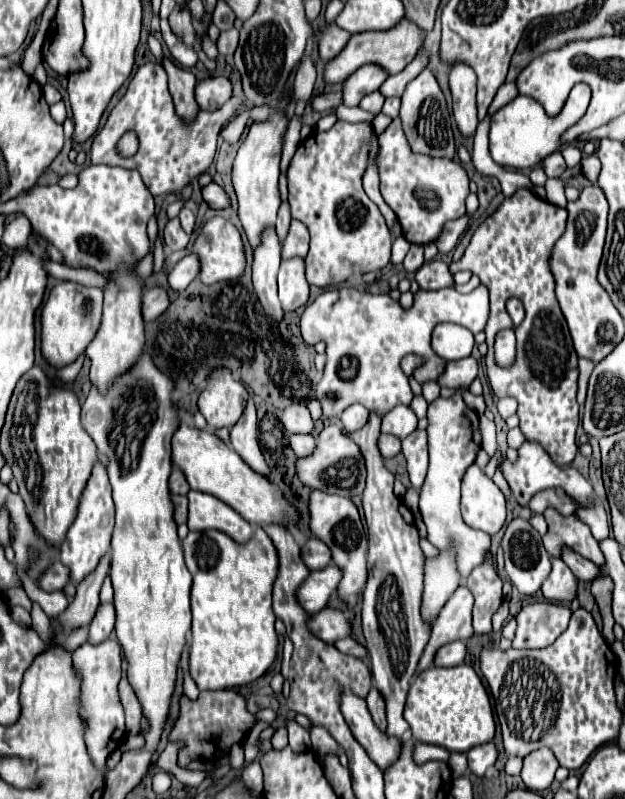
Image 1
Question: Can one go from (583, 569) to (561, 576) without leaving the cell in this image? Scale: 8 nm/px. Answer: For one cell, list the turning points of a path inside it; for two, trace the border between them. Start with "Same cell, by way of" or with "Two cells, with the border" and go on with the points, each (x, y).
Two cells, with the border (559, 556), (562, 558), (562, 561), (564, 561), (564, 563), (566, 563), (566, 565), (570, 567), (570, 569), (574, 572), (574, 575), (579, 580)

